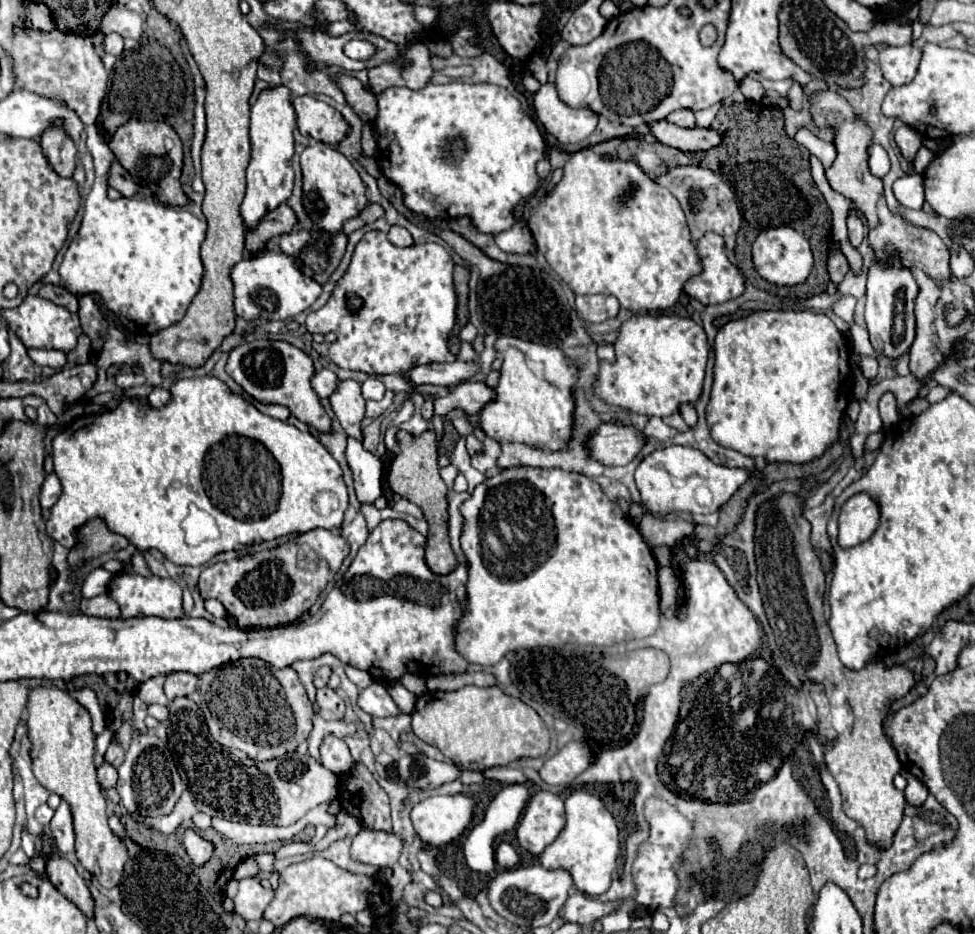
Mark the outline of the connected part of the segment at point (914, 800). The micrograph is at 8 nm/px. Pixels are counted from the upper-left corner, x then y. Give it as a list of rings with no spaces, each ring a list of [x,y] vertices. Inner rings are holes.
[[[905,772],[905,778],[907,778],[907,788],[905,788],[905,798],[907,798],[907,804],[909,806],[921,806],[925,800],[927,800],[927,788],[911,774]]]

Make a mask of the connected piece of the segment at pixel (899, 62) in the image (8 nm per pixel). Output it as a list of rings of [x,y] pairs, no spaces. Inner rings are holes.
[[[917,44],[907,46],[887,46],[879,52],[879,66],[891,86],[907,84],[915,78],[921,60],[921,48]]]

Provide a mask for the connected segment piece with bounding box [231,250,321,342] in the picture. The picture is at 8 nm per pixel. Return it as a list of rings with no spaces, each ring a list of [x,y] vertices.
[[[263,250],[263,252],[259,252],[257,258],[241,260],[233,268],[231,280],[235,284],[235,314],[241,316],[241,318],[237,318],[235,332],[241,334],[245,338],[245,342],[255,338],[251,326],[247,332],[249,322],[245,322],[245,320],[287,320],[287,318],[307,310],[321,294],[321,284],[303,276],[297,262],[291,256],[287,256],[283,252],[273,252],[273,250]]]

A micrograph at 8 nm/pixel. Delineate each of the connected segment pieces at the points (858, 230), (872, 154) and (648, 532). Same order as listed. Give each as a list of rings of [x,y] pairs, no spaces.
[[[849,212],[847,226],[849,226],[849,238],[851,238],[851,244],[853,244],[853,246],[859,246],[861,240],[863,240],[863,224],[861,224],[861,220],[857,218],[855,212]]]
[[[875,146],[869,150],[869,168],[871,168],[871,174],[877,178],[883,178],[889,172],[889,158],[883,148]]]
[[[647,514],[643,516],[639,530],[651,548],[663,544],[672,547],[685,536],[691,536],[691,524],[687,520],[657,520]]]

